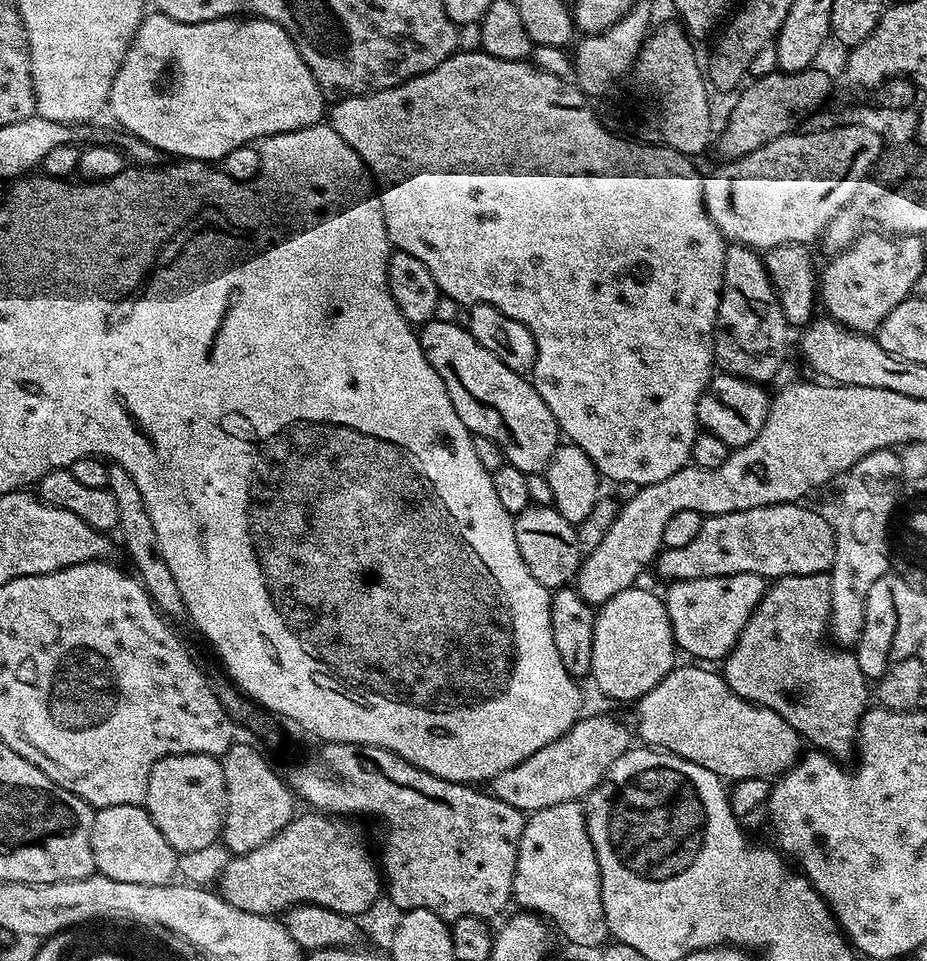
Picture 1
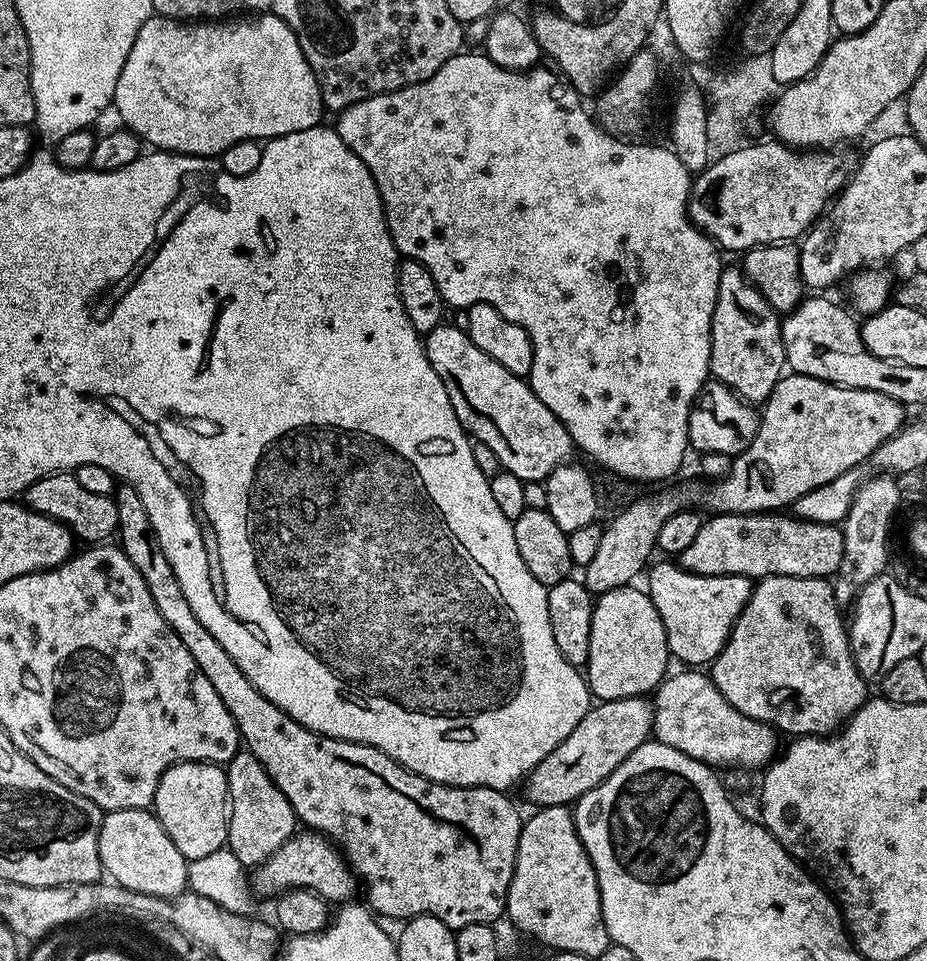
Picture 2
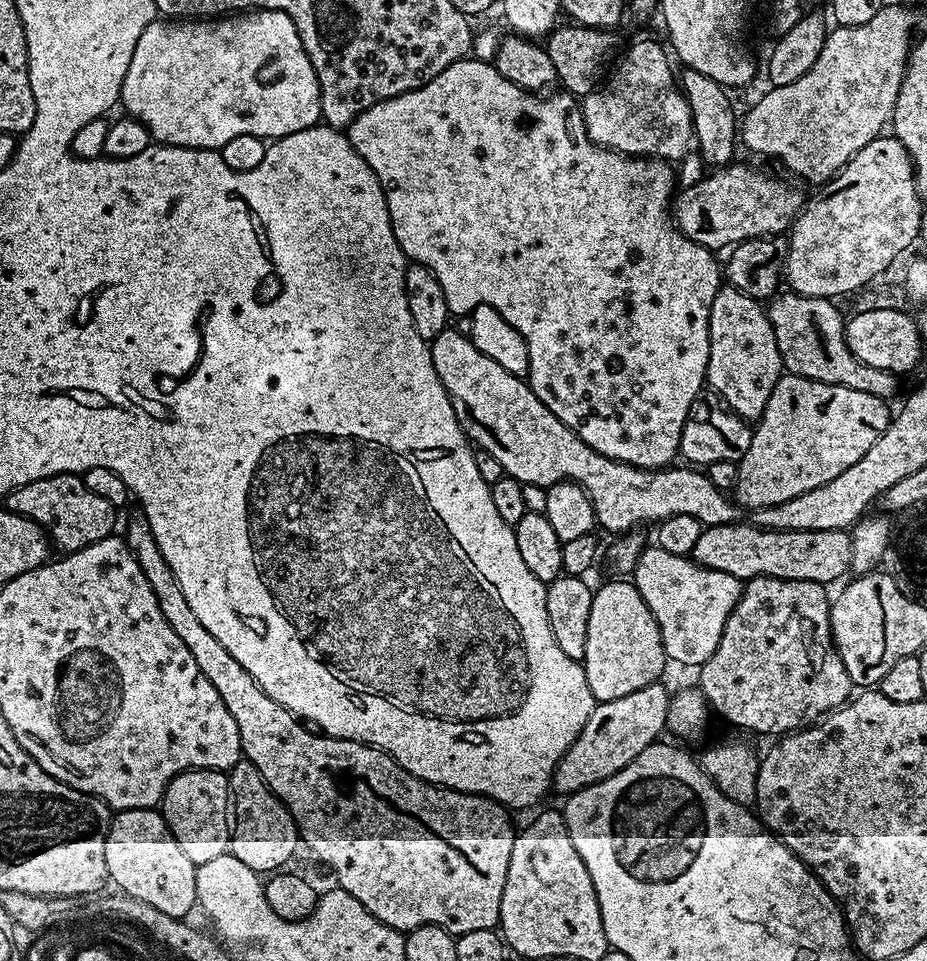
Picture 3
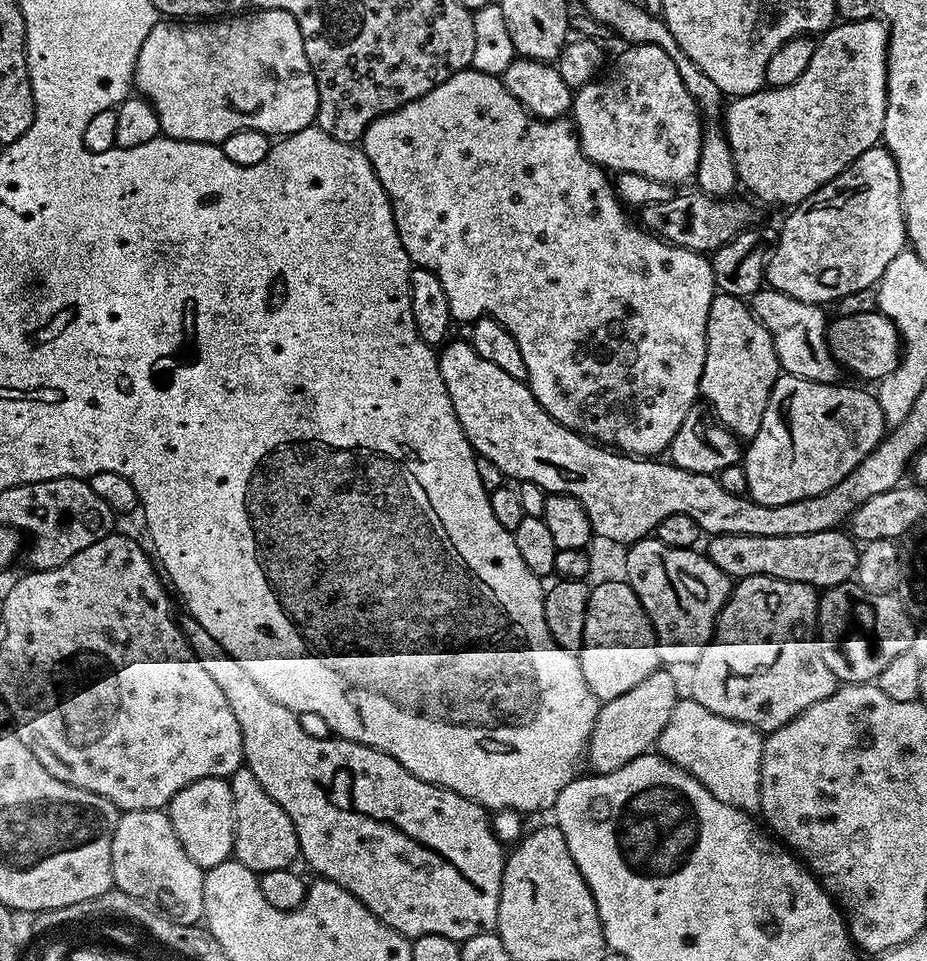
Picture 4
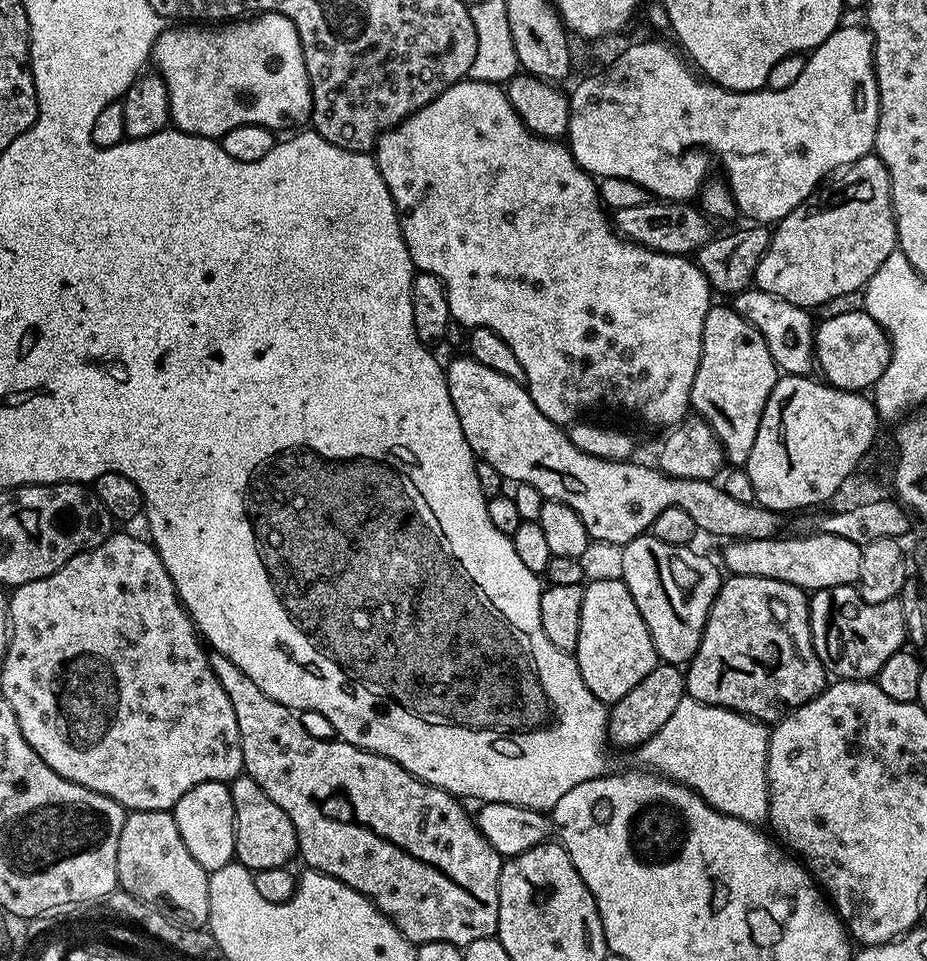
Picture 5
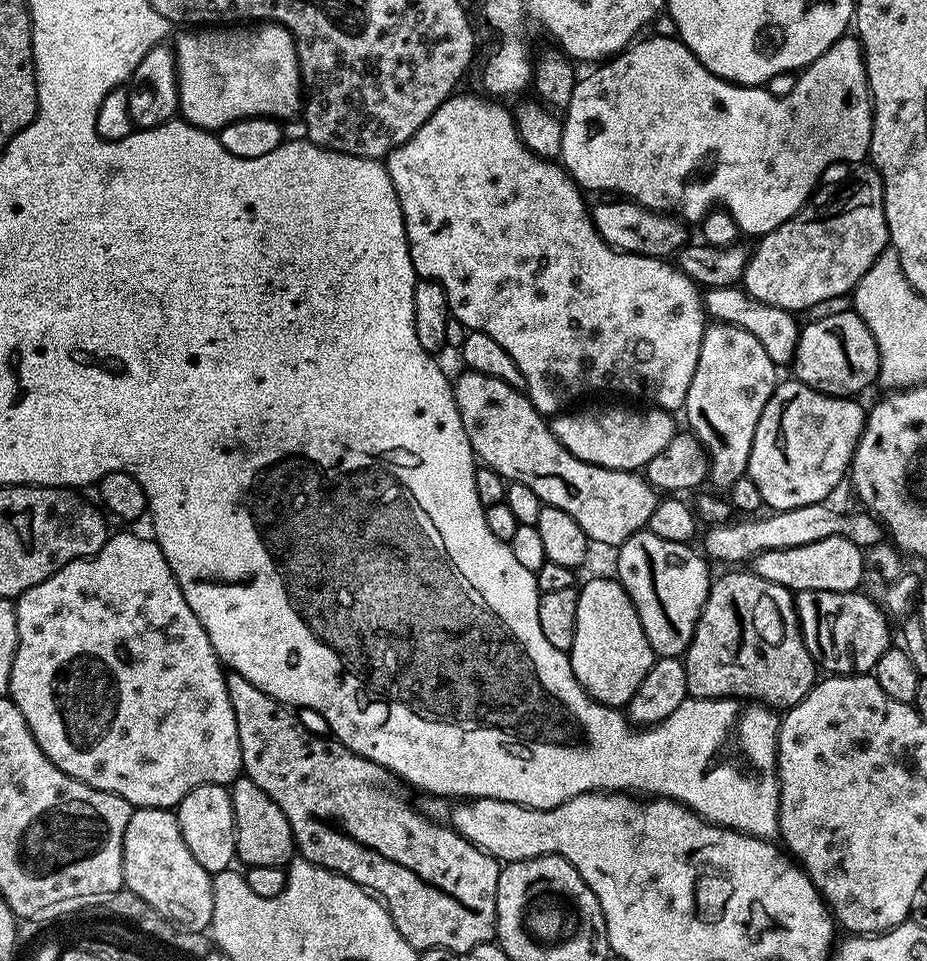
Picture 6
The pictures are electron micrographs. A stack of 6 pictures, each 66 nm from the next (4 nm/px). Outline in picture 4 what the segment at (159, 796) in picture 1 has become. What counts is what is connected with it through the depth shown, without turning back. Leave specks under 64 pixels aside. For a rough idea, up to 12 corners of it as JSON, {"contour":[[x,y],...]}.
{"contour":[[225,777],[190,782],[166,811],[199,868],[233,855]]}

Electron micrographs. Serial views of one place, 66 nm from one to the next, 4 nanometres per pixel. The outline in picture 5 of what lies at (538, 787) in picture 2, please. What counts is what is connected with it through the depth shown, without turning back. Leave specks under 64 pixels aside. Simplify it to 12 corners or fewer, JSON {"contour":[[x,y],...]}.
{"contour":[[657,663],[608,708],[611,743],[654,738],[686,695],[685,673]]}

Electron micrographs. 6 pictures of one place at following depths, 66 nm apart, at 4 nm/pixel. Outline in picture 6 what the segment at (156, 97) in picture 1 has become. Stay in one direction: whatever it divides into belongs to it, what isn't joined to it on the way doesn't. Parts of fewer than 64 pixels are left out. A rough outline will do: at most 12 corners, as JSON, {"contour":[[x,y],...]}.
{"contour":[[280,24],[174,43],[179,115],[213,134],[302,108]]}

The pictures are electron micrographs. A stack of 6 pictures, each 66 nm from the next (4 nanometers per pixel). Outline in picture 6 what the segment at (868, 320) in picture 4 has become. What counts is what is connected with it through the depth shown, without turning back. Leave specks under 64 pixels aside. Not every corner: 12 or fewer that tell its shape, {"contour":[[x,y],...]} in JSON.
{"contour":[[854,310],[800,329],[791,375],[827,396],[877,383],[874,334]]}

